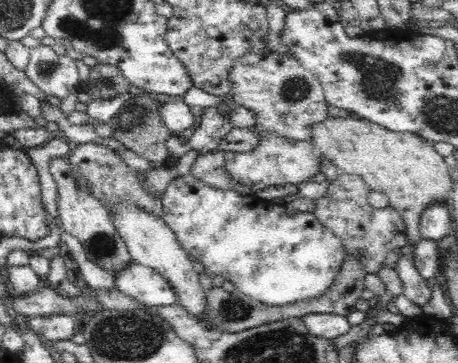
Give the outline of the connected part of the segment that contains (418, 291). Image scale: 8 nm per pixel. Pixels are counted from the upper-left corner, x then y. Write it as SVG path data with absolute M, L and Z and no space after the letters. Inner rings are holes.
M401 254L394 269L398 271L398 277L402 280L403 295L416 306L426 306L432 298L432 288L426 285L424 278L414 267L412 256Z

